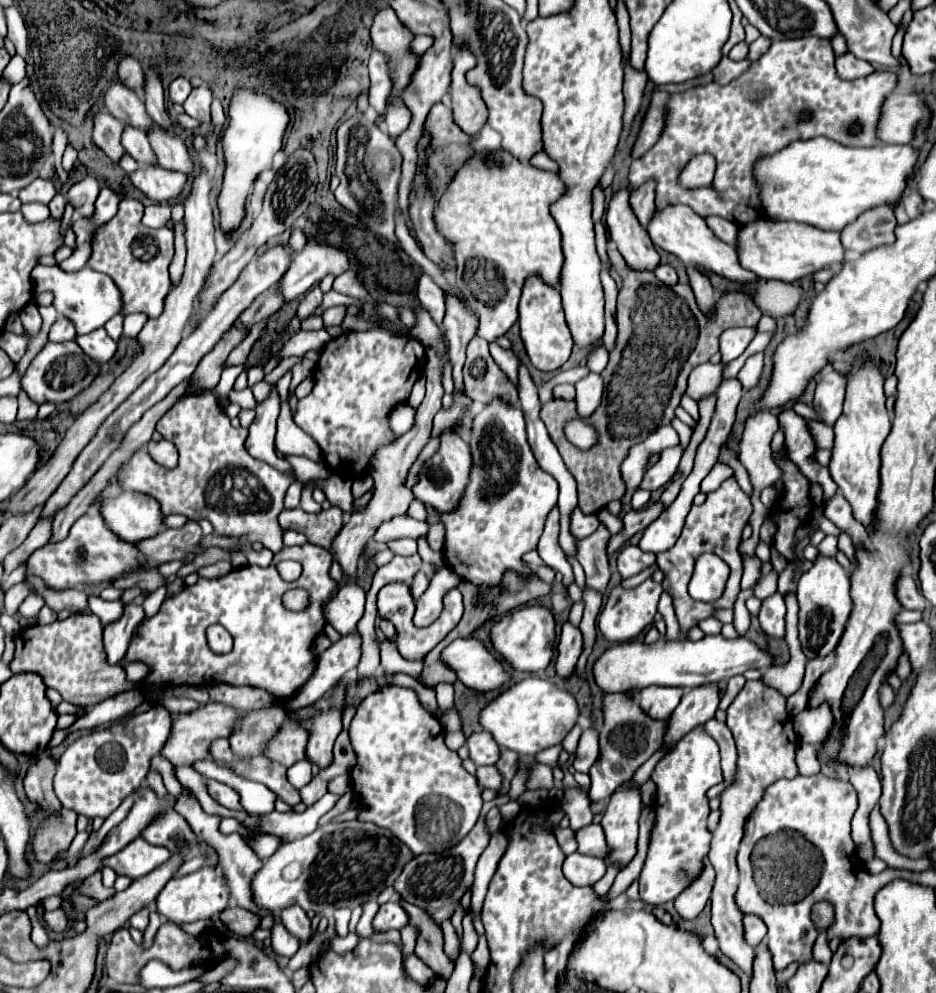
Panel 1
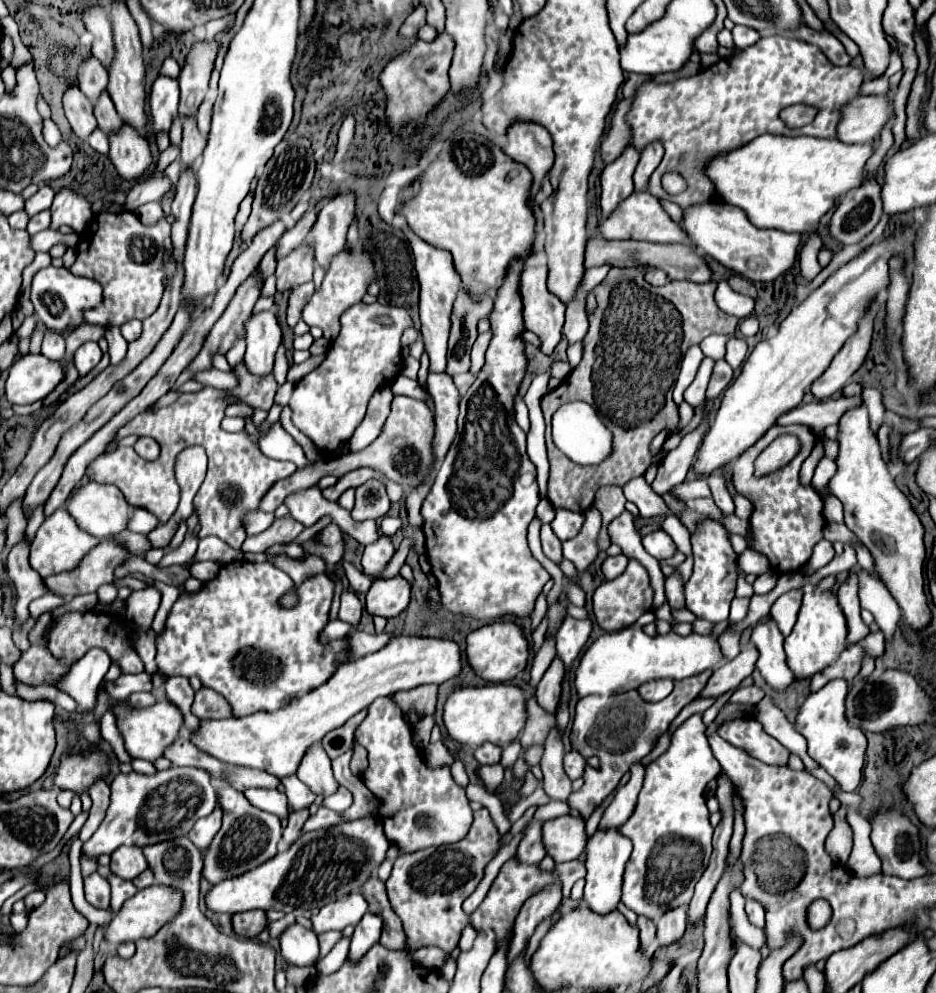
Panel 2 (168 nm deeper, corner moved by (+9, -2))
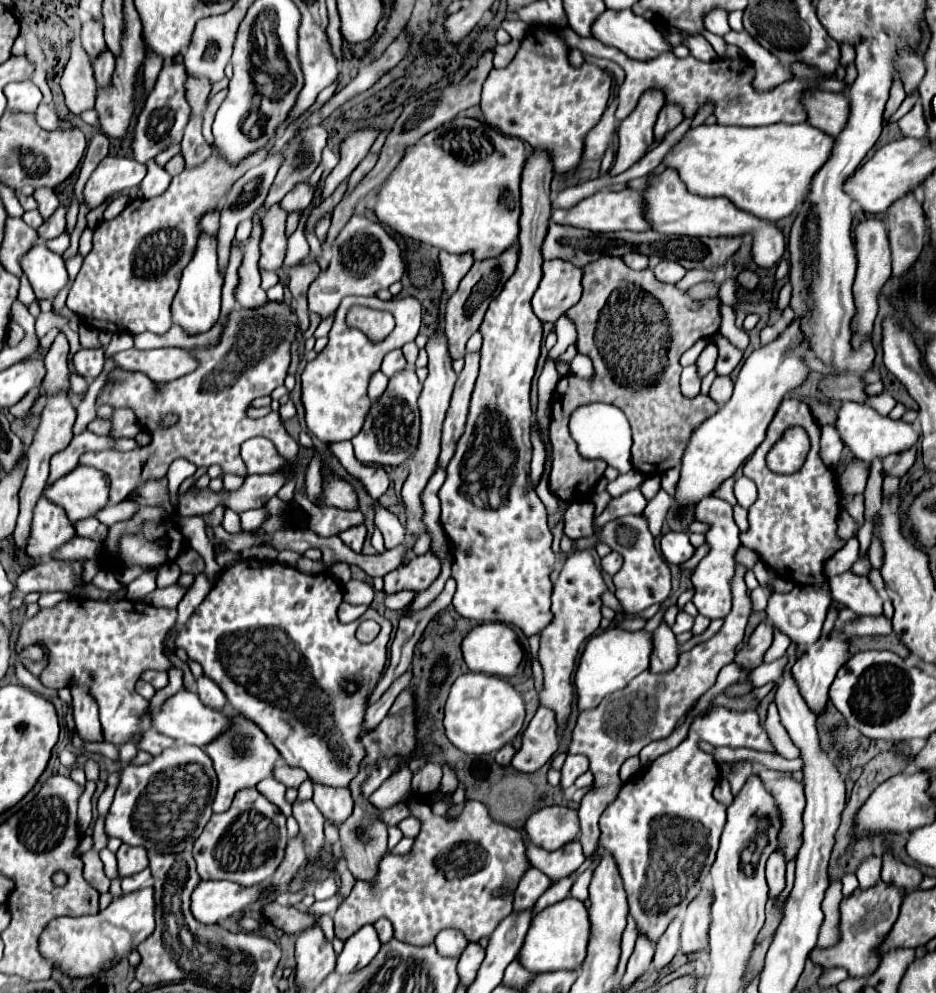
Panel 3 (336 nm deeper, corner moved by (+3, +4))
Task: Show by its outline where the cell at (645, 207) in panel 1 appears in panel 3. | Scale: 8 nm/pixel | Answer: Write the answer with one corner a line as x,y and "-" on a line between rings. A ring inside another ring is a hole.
667,105
667,107
663,107
661,113
659,113
659,117
657,117
655,129
653,129
655,139
657,139
657,141
663,141
665,135
667,135
671,129
675,129
681,121
683,121
683,111
681,111
681,107
677,107
677,105

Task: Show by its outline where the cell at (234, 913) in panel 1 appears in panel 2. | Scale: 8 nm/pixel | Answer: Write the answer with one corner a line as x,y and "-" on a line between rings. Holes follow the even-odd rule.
245,911
233,915
233,929
241,937
255,939
261,931
265,931
269,925
265,911

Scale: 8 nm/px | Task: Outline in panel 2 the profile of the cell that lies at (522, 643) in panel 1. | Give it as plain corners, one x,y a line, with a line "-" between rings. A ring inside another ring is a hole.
499,619
467,635
465,655
467,655
469,665
481,679
489,683
505,683
505,681
511,681
517,673
525,669
527,657
529,657
529,643
513,619

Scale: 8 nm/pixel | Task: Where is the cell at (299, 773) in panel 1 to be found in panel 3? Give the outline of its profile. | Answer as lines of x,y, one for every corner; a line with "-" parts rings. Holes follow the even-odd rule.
295,801
293,803
293,817
299,823
299,831
305,837
305,847
307,847
307,857
315,859
319,849
323,847
323,823
325,817
315,809
313,801

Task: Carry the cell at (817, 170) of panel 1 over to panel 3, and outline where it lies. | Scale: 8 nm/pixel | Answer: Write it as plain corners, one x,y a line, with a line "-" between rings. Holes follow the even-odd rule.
809,123
797,125
767,125
767,127
725,127
725,125
699,125
697,129
689,129
681,143
677,143
663,163
667,167
675,167
681,181
687,185
691,193
705,195
705,197
727,197
731,199
741,211
747,211
759,219
779,221
789,217
797,205
807,199
811,191
811,177
827,163
831,157
831,149
835,147
835,137
815,129

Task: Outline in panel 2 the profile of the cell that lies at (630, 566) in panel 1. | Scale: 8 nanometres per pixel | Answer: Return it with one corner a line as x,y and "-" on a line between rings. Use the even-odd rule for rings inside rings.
623,553
617,555
617,557
607,557
605,563
603,563
603,567
601,567
605,579
615,579
615,577
619,577
619,575
625,571
627,561
629,561
629,559
627,559

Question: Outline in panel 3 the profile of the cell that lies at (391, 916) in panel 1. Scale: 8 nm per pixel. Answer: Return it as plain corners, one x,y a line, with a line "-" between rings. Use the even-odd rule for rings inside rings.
365,925
363,929
359,929
359,933
351,935
345,941
345,947
341,951
341,955
337,957
337,971
339,973
351,973
357,971
365,965
369,965
369,961
377,955
381,943
379,943
379,935
375,933
373,925

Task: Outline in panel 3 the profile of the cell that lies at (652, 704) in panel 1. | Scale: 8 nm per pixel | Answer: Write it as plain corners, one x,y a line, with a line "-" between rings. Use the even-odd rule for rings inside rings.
661,621
653,633
655,649
651,655
651,673
669,673
679,661
679,645
673,631

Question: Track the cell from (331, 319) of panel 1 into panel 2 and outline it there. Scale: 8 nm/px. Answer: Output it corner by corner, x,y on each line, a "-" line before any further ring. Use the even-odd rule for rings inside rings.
345,247
341,253
337,253
333,257
321,287
313,293
313,297
303,307
301,319
309,327
319,327
327,341
335,341
337,335
339,335
339,317
341,317
341,311
349,309
353,303
359,303
363,299
363,295
367,293
369,285
373,283
373,279
375,279
375,263
373,263
371,253
357,251
357,249
347,249

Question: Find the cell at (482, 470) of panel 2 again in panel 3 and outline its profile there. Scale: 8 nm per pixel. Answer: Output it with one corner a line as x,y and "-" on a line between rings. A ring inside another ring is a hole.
535,149
523,169
521,179
521,235
519,235
519,263
515,273
509,277
507,285
499,293
499,297
489,305
487,315
481,323
483,347
481,347
481,369
471,397
471,409
465,423
465,431
457,441
457,449
453,459
447,465
447,479
439,489
441,499
441,527
449,541
453,543
453,579
457,581
457,591
453,595
453,607
461,617
485,623
499,621
517,625
527,637
539,633
547,627
551,617
551,589
553,583
549,579
555,553
551,551
553,535
547,527
545,505
537,497
531,477
531,441
529,429
533,421
533,411
529,405
529,389
535,373
535,365
541,349
541,321
531,309
531,297
541,281
541,245
547,235
547,225
551,217
551,179
553,179
553,161
551,153
543,149
-
471,455
479,455
475,459
479,465
469,473
467,459

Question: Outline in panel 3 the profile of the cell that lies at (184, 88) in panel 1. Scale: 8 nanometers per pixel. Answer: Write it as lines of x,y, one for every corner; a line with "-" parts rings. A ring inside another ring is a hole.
165,63
153,91
149,93
143,111
137,119
137,131
133,139
133,153
139,163
147,163
161,151
165,151
169,145
181,143
183,139
183,129
189,121
189,105
185,99
185,81
187,81
187,71
181,63

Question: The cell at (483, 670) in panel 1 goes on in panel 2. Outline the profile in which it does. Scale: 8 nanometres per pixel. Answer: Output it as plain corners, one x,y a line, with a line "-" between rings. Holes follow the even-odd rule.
393,637
383,649
345,663
337,673
313,689
309,695
291,701
275,713
253,713
241,719
207,719
199,729
189,733
189,741
213,755
215,759
231,765
245,765
263,769
275,777
289,777
297,773
297,767
313,743
323,735
341,727
349,717
369,707
375,699
393,695
403,689
413,689
423,683
443,683
461,673
459,645
447,639
431,637

